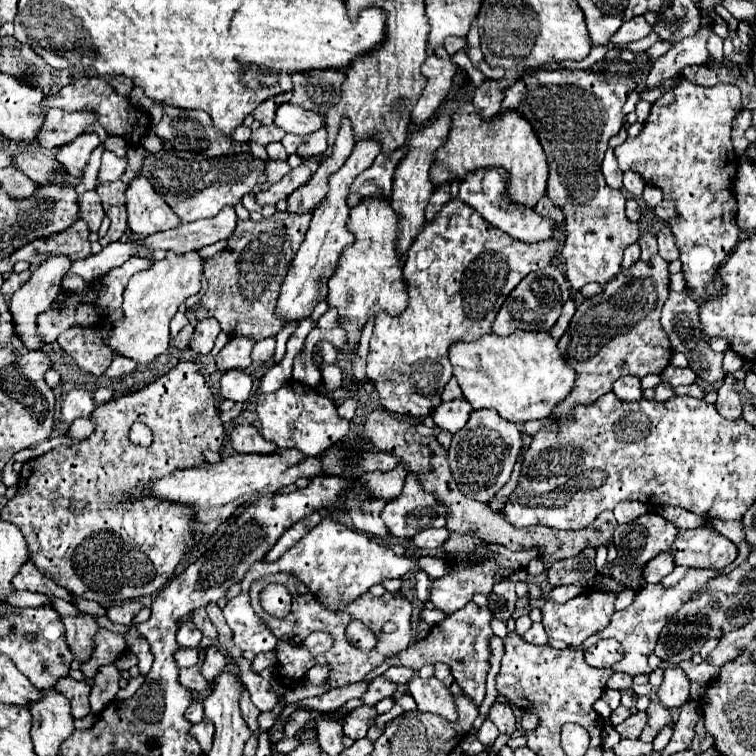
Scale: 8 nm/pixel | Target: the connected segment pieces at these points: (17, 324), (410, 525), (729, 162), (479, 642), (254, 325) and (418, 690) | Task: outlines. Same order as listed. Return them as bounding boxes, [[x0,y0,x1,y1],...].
[[10,256,72,350],[380,474,444,538],[614,78,740,302],[386,602,494,704],[192,212,312,342],[408,676,456,722]]

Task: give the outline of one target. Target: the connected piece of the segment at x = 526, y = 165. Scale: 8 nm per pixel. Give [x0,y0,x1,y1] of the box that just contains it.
[430,104,548,208]

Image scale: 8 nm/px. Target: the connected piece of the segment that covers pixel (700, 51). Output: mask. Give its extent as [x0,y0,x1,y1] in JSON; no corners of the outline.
[646,26,712,90]

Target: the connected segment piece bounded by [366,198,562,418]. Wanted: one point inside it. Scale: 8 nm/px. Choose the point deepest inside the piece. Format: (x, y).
(459, 271)

